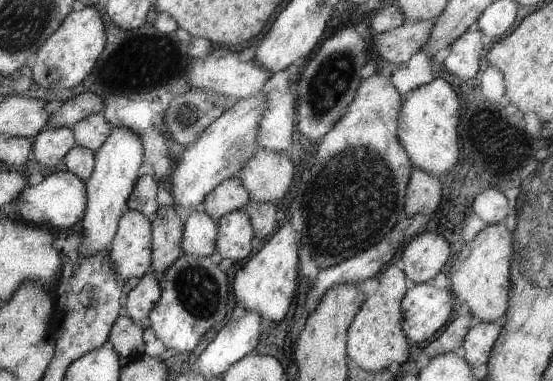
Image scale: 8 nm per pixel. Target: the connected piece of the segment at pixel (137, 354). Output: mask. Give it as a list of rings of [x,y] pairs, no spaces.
[[[122,313],[115,320],[108,340],[124,361],[132,361],[146,355],[143,332],[143,328]]]

